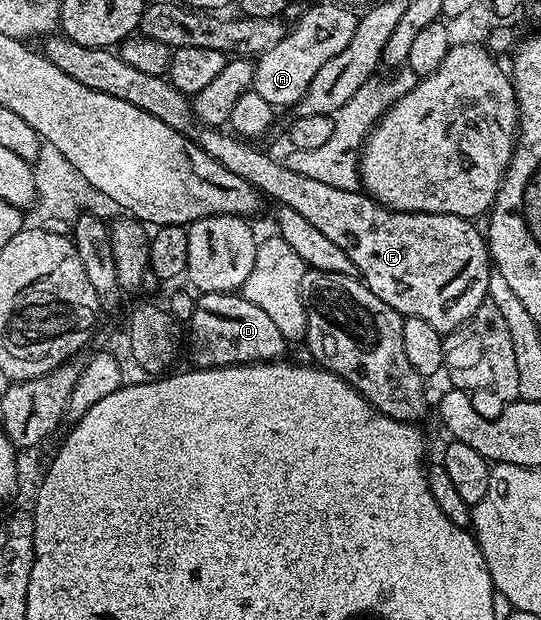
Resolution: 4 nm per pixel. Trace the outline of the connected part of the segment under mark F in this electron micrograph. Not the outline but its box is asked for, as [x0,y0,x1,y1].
[44,33,492,336]

